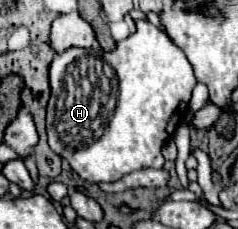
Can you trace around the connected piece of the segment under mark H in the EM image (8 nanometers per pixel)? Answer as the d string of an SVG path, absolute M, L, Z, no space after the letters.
M135 21L137 33L127 37L125 41L117 43L117 49L111 53L101 51L97 55L99 75L95 79L67 79L67 71L75 67L75 59L79 59L79 51L71 49L71 55L63 51L57 53L51 69L49 69L49 83L51 83L51 99L47 105L47 135L49 147L63 159L69 161L71 169L89 183L103 183L103 181L117 181L123 175L153 167L163 167L165 159L161 155L163 143L171 137L185 117L187 103L191 99L191 91L197 83L193 75L193 67L187 61L185 53L155 25L149 21Z

